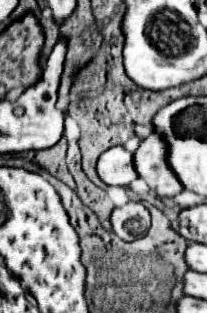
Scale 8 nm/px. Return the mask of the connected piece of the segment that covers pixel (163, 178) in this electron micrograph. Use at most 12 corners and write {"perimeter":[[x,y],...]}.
{"perimeter":[[155,132],[133,154],[133,166],[157,196],[183,186],[165,162]]}

